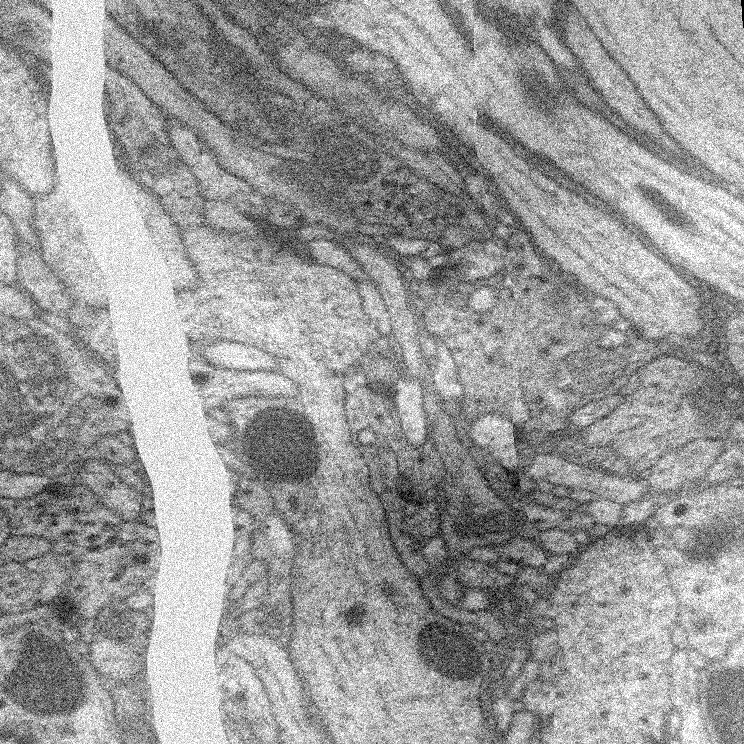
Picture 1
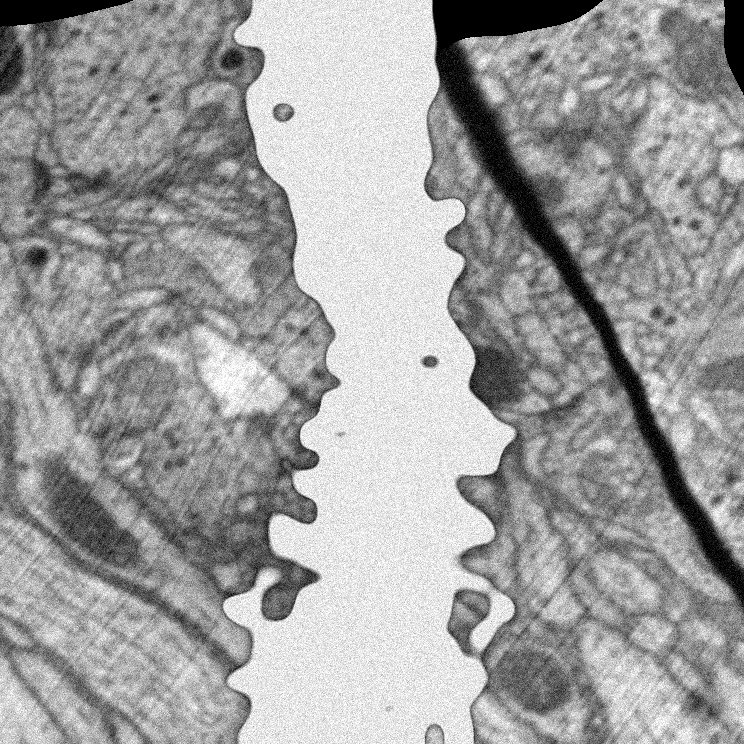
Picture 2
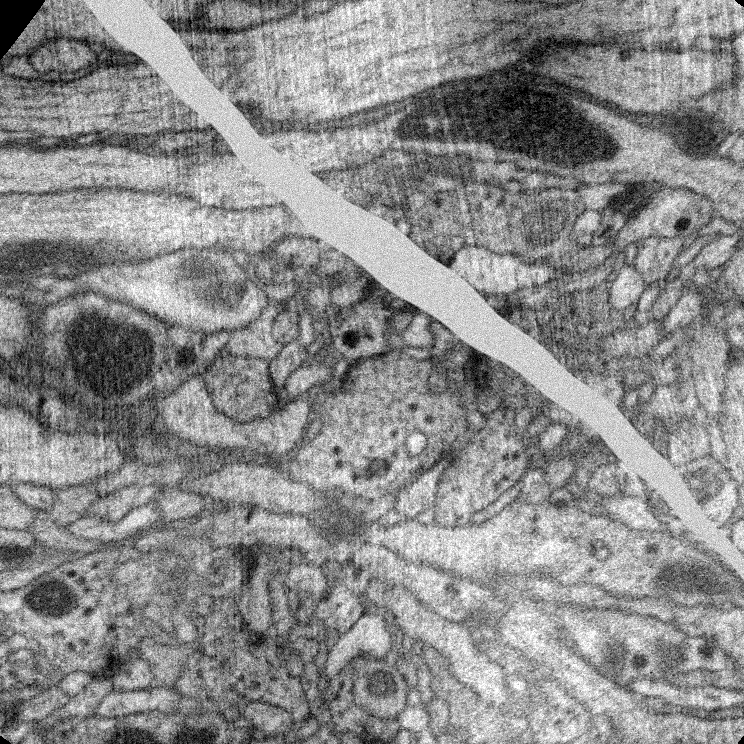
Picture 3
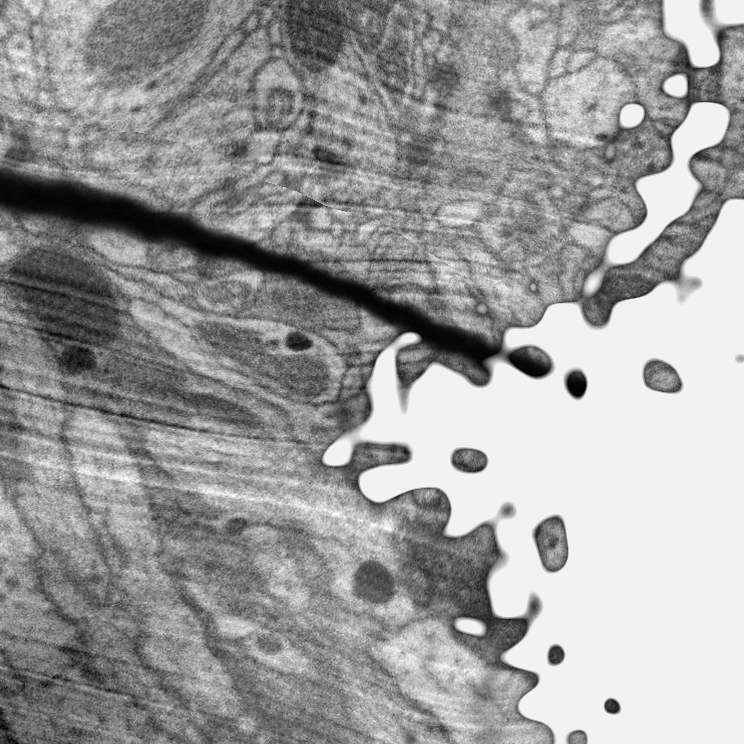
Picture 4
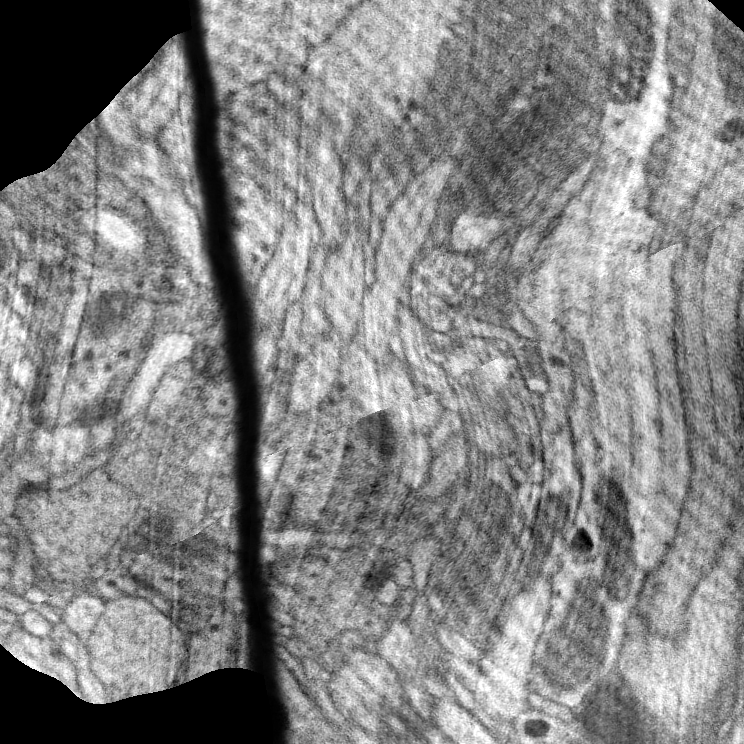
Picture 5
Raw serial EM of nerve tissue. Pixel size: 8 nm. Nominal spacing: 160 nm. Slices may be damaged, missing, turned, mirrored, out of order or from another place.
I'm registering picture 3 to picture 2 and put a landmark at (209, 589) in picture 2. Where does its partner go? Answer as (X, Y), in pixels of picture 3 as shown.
(353, 154)

